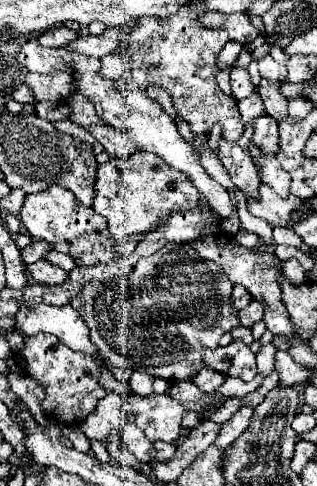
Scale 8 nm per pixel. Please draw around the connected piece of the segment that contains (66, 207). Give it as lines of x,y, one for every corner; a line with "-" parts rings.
51,185
41,193
27,195
19,215
21,223
25,225
25,229
33,239
49,241
55,251
69,253
77,261
77,265
95,265
119,259
119,255
113,251
115,243
107,241
105,219
97,215
91,207
77,203
75,195
61,185

